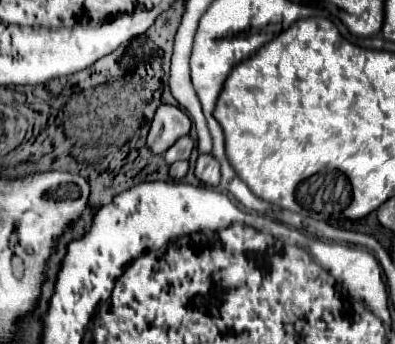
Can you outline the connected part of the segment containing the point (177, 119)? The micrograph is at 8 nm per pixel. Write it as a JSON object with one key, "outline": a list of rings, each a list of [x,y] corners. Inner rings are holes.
{"outline":[[[161,105],[155,111],[149,135],[147,135],[147,147],[155,155],[163,155],[171,143],[175,143],[179,137],[187,135],[191,129],[191,119],[185,111],[173,105]]]}

